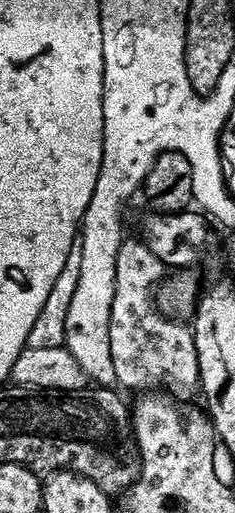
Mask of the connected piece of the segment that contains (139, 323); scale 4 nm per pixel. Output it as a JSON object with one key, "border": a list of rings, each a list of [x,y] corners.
{"border":[[[134,236],[127,242],[117,243],[116,296],[112,298],[108,334],[112,368],[119,387],[127,386],[137,392],[152,392],[162,387],[175,399],[190,400],[200,386],[193,329],[185,321],[163,312],[152,289],[163,281],[167,270],[166,263],[155,256],[141,237]]]}

